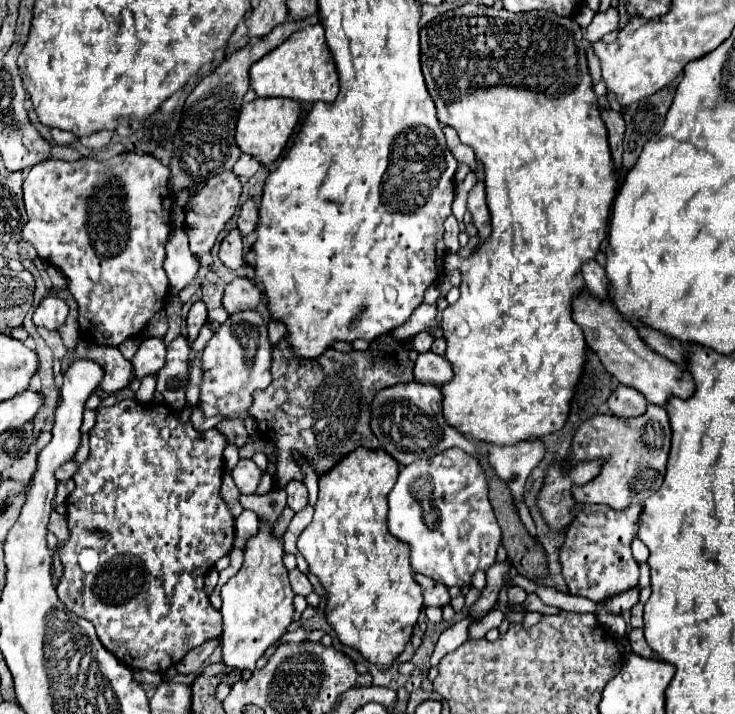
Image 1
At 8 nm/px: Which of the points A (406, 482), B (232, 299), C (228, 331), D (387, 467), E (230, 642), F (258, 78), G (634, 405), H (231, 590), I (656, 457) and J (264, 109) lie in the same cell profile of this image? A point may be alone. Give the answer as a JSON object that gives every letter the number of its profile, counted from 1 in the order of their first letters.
{"A":1,"B":2,"C":3,"D":4,"E":5,"F":6,"G":7,"H":5,"I":8,"J":9}

